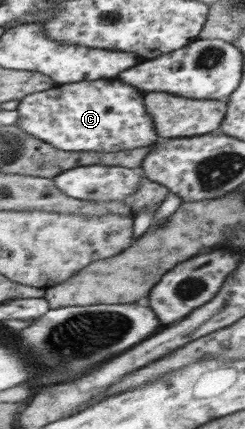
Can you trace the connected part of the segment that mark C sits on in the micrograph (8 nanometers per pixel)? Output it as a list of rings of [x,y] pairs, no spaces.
[[[120,79],[84,80],[56,85],[48,91],[27,95],[19,103],[18,111],[18,127],[64,151],[124,151],[152,146],[159,139],[159,131],[154,127],[154,119],[144,103],[144,93]]]

